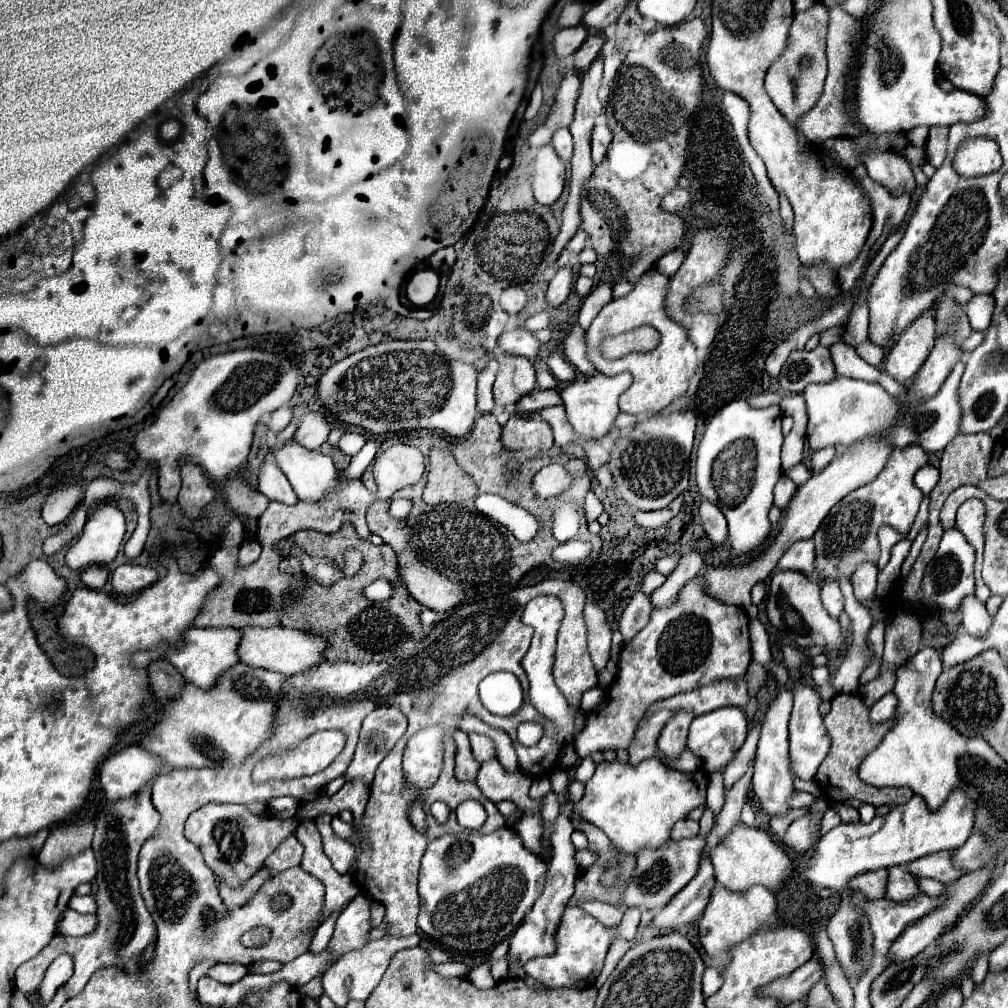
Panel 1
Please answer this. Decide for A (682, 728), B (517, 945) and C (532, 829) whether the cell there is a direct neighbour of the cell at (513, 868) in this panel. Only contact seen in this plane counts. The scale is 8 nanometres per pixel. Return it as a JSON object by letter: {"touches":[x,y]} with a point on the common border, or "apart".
{"A":"apart","B":{"touches":[527,911]},"C":{"touches":[524,845]}}

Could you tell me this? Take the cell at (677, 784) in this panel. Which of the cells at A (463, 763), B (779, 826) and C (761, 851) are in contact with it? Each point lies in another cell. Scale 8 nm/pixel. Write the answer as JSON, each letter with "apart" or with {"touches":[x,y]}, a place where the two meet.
{"A":"apart","B":"apart","C":"apart"}

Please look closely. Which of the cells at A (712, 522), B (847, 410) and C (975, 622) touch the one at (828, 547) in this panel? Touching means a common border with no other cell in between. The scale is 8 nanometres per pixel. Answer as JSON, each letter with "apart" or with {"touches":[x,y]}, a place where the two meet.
{"A":"apart","B":{"touches":[922,450]},"C":"apart"}

